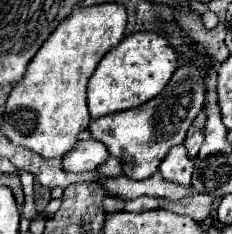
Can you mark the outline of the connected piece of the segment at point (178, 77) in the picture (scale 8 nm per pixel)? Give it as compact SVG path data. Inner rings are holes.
M199 45L195 53L197 53L197 61L179 59L179 67L175 69L167 87L149 103L139 105L135 109L119 111L117 115L105 115L89 123L89 131L93 133L93 137L105 143L105 147L109 149L113 157L121 159L123 173L127 177L131 179L151 177L157 171L163 157L167 155L167 151L185 141L185 133L189 125L193 123L197 113L203 109L205 95L207 95L205 73L209 73L209 69L213 67L213 57L205 49L199 49ZM197 63L201 65L197 67Z

